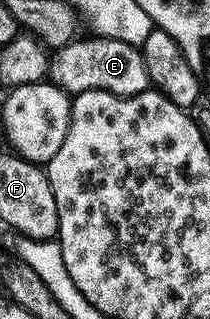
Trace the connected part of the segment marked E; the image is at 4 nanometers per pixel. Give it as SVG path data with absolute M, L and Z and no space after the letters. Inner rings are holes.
M92 36L89 39L73 39L51 55L49 81L72 96L84 91L102 90L124 97L140 94L149 87L144 56L139 47L113 38Z

